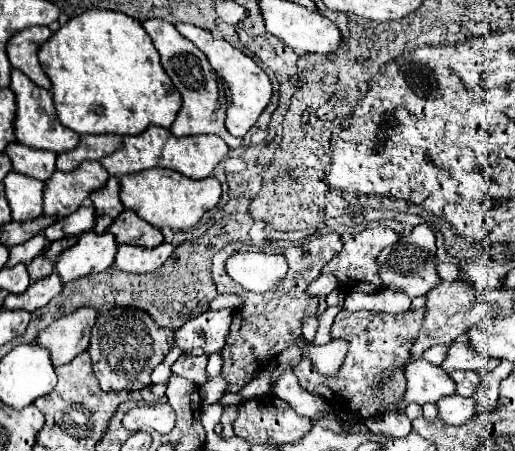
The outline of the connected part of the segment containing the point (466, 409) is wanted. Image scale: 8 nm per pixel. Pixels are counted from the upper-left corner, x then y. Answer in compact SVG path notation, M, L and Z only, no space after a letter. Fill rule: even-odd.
M452 394L452 396L444 396L436 402L440 418L448 424L460 426L470 422L478 410L476 410L476 400L474 398L464 398L460 394Z

